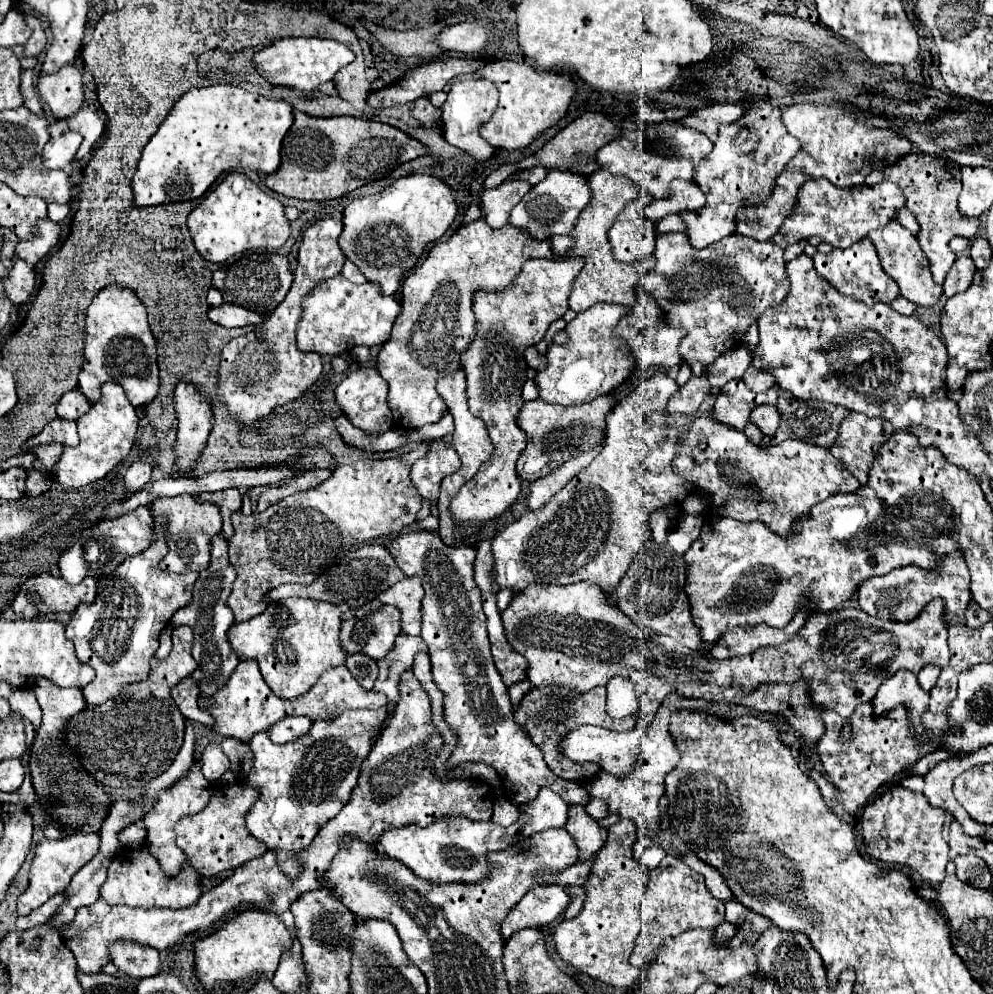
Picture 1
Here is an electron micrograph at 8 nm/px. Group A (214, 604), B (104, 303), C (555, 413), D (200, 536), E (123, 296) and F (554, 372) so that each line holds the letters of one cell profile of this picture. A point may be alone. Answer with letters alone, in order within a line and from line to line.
A
B E
C
D
F

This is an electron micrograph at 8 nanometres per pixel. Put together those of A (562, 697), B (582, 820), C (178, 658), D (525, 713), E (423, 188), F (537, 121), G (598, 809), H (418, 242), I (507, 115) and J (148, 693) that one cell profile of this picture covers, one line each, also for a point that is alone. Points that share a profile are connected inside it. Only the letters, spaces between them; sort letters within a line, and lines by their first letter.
A D
B
C J
E H
F I
G

